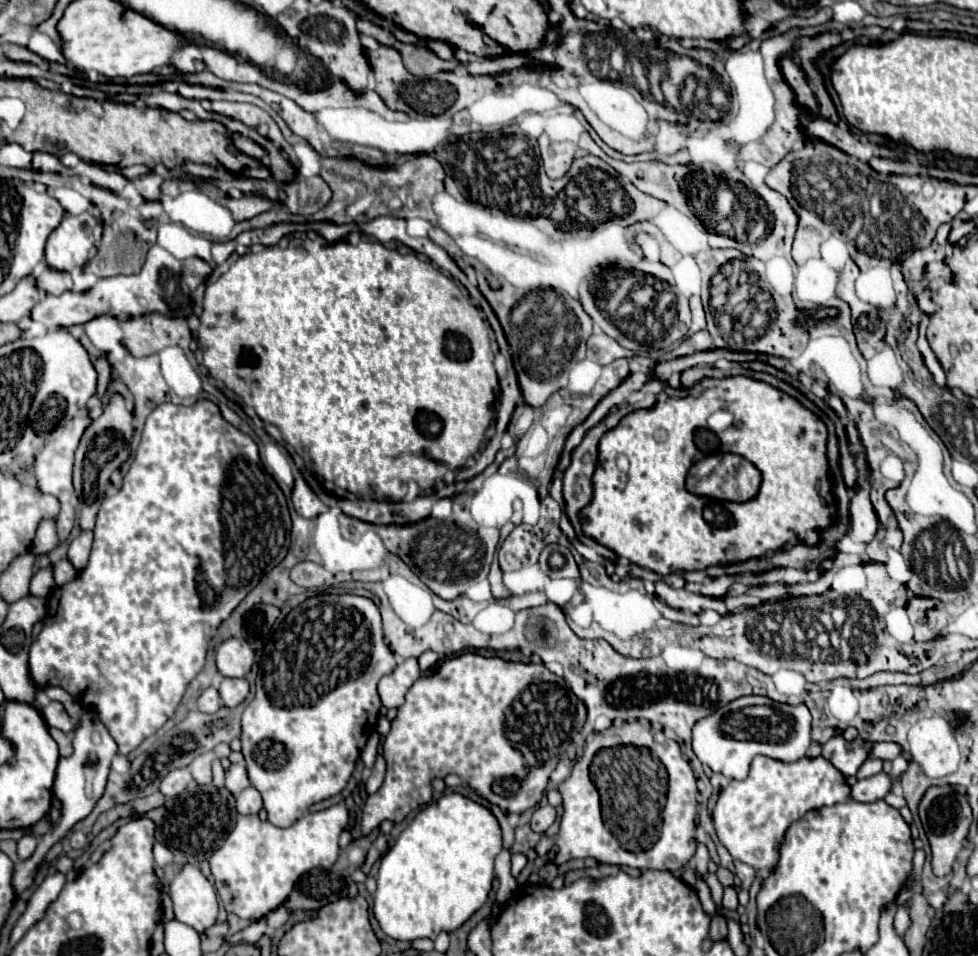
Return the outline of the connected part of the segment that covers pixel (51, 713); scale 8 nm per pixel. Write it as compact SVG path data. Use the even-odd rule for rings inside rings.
M49 702L45 708L43 708L43 718L49 726L55 726L63 732L73 732L77 728L77 724L73 724L65 712L65 708L59 704L59 702Z

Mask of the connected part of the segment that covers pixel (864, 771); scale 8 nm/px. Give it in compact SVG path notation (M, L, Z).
M869 758L857 772L857 778L867 778L867 776L873 776L873 774L879 774L883 768L883 762L879 758Z

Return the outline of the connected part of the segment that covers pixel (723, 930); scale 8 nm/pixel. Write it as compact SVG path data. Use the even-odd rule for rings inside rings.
M713 916L711 940L725 940L725 938L727 938L727 920L723 916Z

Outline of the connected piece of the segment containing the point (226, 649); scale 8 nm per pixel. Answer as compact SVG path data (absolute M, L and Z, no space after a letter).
M229 638L217 648L217 670L229 678L243 678L253 664L255 652L243 638Z

